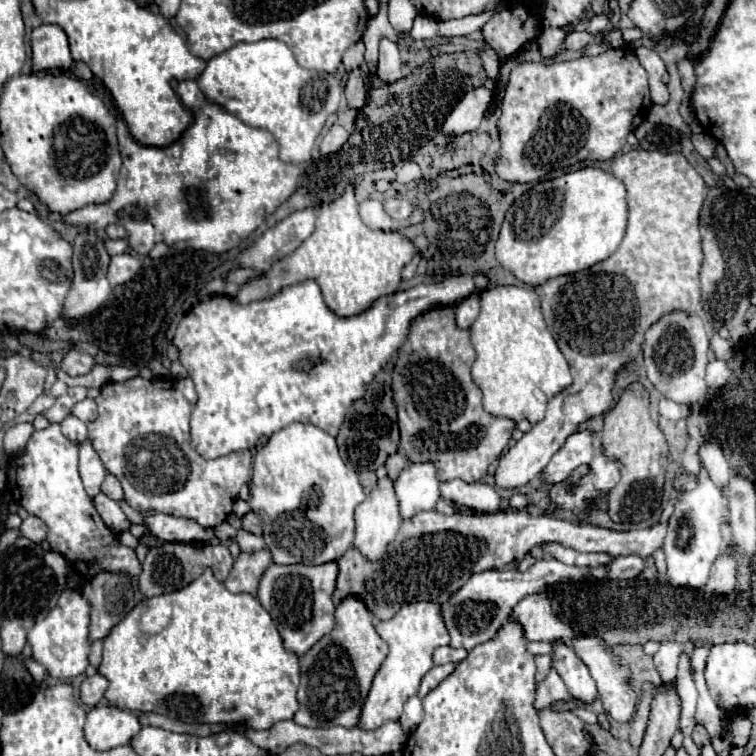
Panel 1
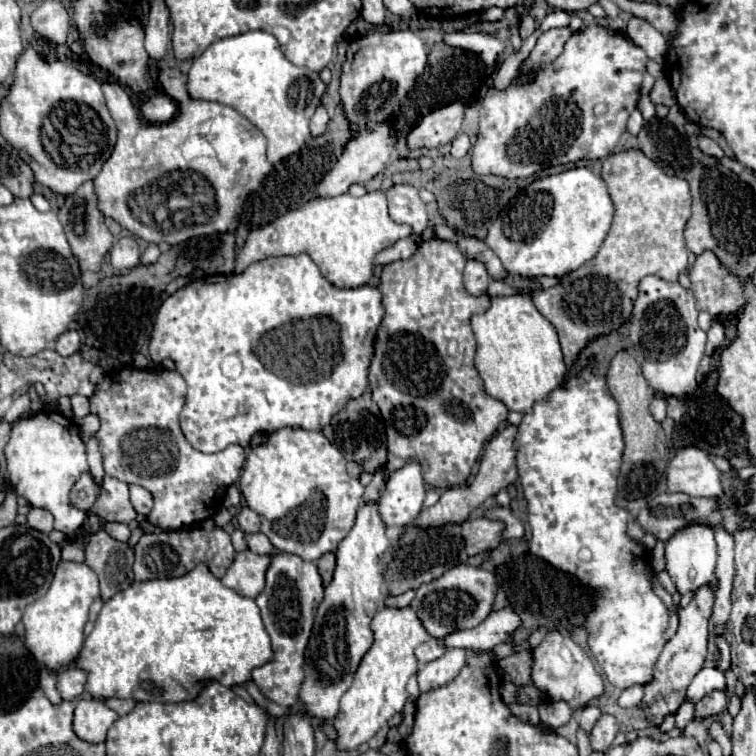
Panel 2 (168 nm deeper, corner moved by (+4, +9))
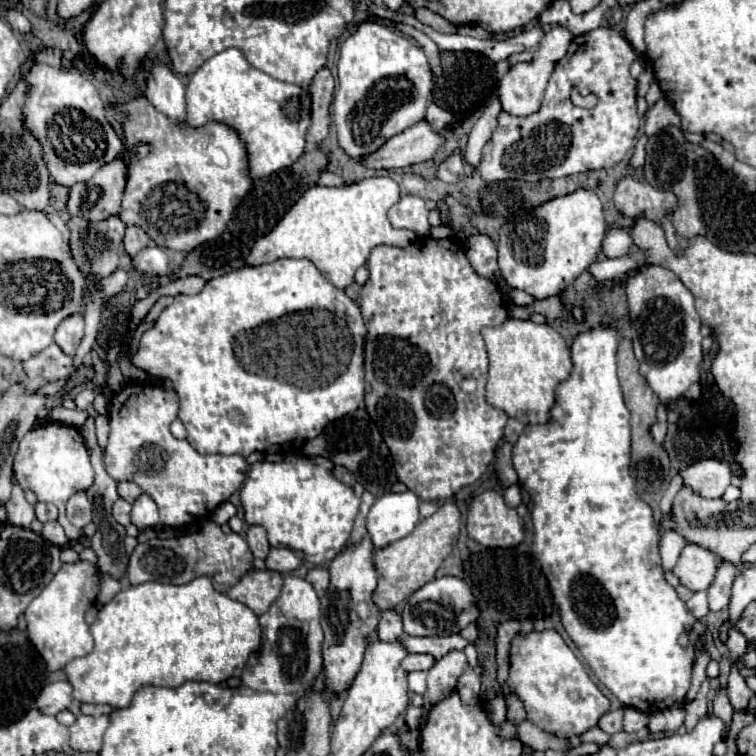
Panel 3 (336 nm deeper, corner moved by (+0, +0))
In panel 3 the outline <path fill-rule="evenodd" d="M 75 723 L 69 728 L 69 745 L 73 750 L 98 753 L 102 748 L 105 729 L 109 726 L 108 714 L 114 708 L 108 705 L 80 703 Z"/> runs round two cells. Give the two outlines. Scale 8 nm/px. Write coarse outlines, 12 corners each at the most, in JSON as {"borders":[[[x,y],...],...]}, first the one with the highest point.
{"borders":[[[80,703],[78,714],[108,715],[114,708],[108,705]],[[76,714],[69,728],[73,750],[98,753],[108,715]]]}

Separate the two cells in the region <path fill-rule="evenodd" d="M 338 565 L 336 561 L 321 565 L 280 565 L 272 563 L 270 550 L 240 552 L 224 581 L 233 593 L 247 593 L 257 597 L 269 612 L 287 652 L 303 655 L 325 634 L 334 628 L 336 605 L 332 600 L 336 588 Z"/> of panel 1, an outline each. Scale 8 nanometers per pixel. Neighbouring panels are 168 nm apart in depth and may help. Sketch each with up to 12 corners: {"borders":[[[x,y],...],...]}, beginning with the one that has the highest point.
{"borders":[[[270,550],[240,552],[224,581],[257,596],[272,563]],[[336,561],[271,563],[257,598],[287,652],[334,628]]]}

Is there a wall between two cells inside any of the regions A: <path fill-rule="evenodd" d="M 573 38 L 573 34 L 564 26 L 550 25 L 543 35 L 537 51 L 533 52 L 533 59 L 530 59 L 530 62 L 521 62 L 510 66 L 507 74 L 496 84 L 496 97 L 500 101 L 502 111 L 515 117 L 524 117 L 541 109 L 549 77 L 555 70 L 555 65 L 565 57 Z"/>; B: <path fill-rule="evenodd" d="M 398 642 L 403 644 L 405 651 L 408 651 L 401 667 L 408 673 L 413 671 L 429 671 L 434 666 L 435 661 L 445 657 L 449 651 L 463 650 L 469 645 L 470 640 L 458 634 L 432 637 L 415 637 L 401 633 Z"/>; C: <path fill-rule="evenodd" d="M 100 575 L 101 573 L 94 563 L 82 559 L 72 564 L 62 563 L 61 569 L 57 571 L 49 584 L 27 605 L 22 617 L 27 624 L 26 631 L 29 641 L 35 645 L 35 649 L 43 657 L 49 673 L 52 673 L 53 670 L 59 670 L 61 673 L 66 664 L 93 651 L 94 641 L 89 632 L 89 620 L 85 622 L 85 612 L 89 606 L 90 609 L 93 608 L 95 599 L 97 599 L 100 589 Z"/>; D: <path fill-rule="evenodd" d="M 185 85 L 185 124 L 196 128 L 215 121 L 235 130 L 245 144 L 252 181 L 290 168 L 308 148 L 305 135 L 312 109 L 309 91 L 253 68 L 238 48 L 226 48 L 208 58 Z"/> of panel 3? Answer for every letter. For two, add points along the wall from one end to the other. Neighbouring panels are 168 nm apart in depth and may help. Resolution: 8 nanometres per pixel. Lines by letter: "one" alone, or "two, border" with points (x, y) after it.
A: one
B: two, border (408, 654), (415, 652), (428, 653), (435, 660)
C: one
D: one

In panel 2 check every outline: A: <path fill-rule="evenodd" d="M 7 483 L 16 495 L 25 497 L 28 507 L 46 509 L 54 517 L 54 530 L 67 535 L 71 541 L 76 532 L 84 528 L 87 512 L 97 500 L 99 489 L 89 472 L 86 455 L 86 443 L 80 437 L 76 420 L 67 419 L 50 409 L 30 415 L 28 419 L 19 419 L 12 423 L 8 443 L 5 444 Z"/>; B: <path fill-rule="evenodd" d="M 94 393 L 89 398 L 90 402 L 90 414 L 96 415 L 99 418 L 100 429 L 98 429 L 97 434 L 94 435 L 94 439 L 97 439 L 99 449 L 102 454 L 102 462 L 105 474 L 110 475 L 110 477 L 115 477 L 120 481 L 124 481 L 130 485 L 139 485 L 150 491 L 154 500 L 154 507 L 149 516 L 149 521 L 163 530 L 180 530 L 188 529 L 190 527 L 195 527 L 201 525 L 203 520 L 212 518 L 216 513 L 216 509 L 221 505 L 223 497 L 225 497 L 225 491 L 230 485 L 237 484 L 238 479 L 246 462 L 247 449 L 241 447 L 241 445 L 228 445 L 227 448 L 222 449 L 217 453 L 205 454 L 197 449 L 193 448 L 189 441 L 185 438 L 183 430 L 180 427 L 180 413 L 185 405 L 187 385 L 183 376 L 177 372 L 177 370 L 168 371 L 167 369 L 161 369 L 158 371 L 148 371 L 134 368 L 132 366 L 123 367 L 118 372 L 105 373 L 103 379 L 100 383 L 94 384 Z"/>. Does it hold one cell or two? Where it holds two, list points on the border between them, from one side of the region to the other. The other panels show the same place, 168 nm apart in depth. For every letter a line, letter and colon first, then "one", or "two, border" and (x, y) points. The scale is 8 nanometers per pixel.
A: two, border (88, 471), (85, 471), (76, 480), (69, 493), (69, 501), (74, 506), (87, 511)
B: one

